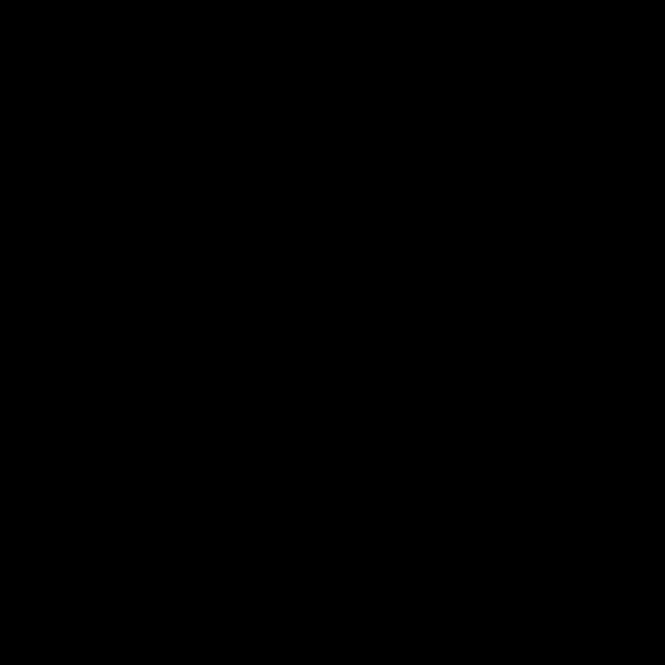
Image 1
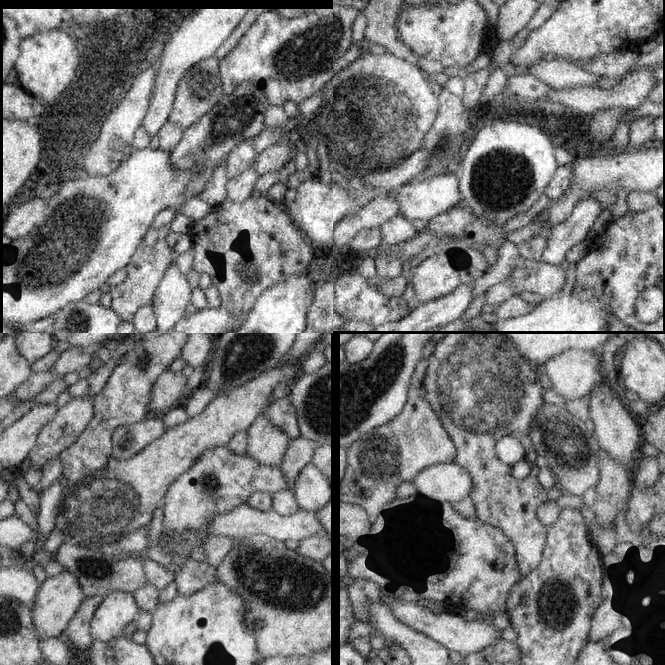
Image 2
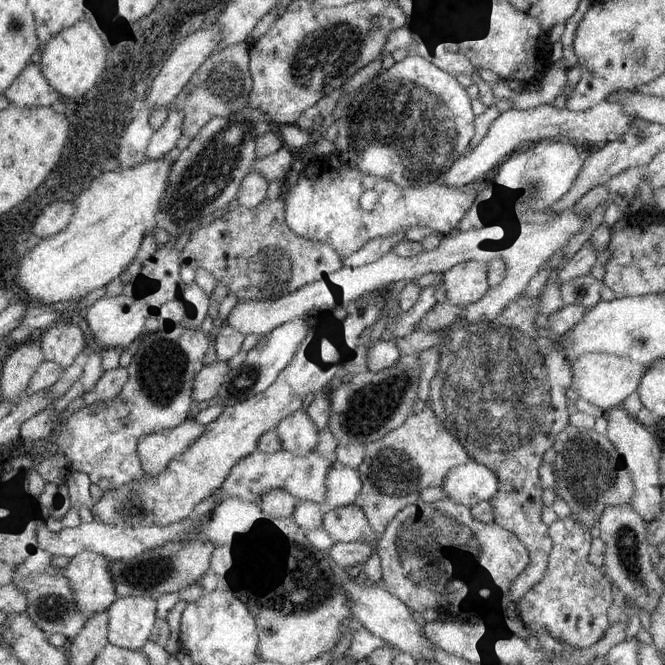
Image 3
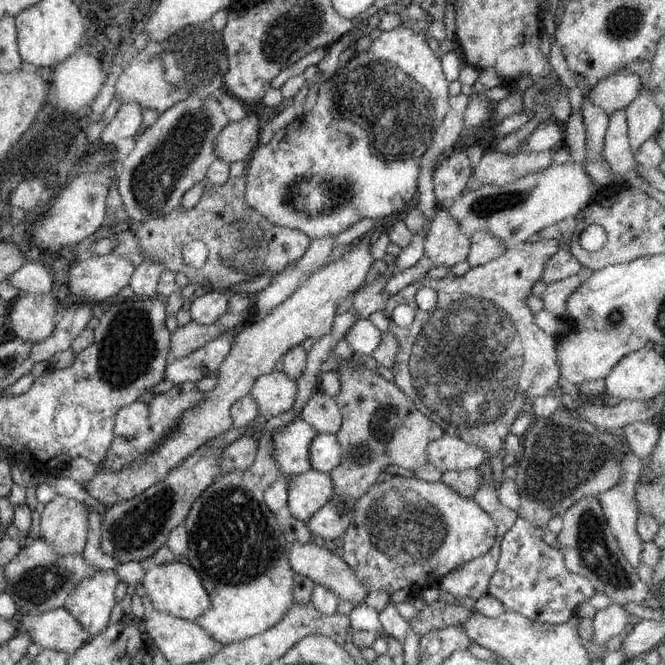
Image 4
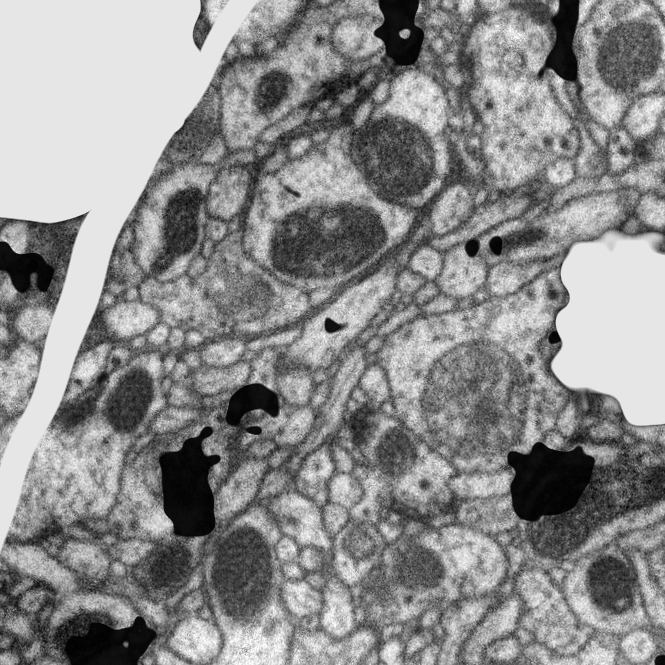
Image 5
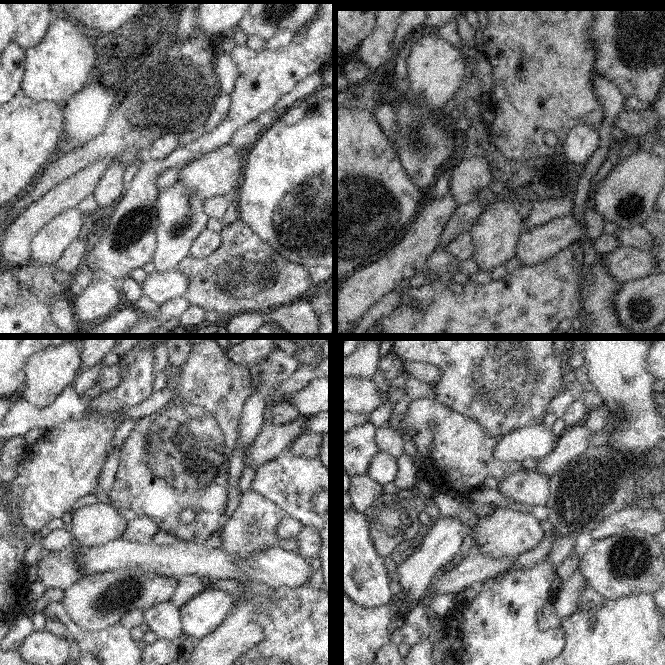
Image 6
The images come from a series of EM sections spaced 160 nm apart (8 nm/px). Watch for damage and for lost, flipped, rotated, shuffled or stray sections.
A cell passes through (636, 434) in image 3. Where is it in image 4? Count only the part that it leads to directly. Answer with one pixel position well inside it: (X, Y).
(620, 504)

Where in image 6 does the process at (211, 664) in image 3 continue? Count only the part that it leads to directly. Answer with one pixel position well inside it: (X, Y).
(202, 615)

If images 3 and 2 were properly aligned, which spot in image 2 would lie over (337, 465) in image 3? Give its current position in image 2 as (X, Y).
(319, 457)

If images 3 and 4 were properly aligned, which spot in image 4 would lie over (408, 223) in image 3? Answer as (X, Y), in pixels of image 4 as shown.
(376, 199)

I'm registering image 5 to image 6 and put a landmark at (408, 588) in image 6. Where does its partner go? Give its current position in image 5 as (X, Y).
(381, 609)

